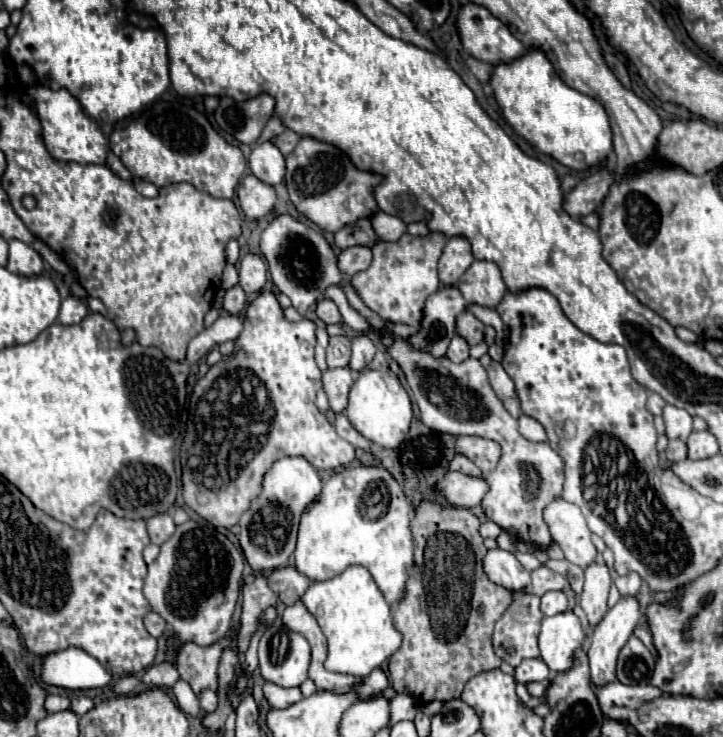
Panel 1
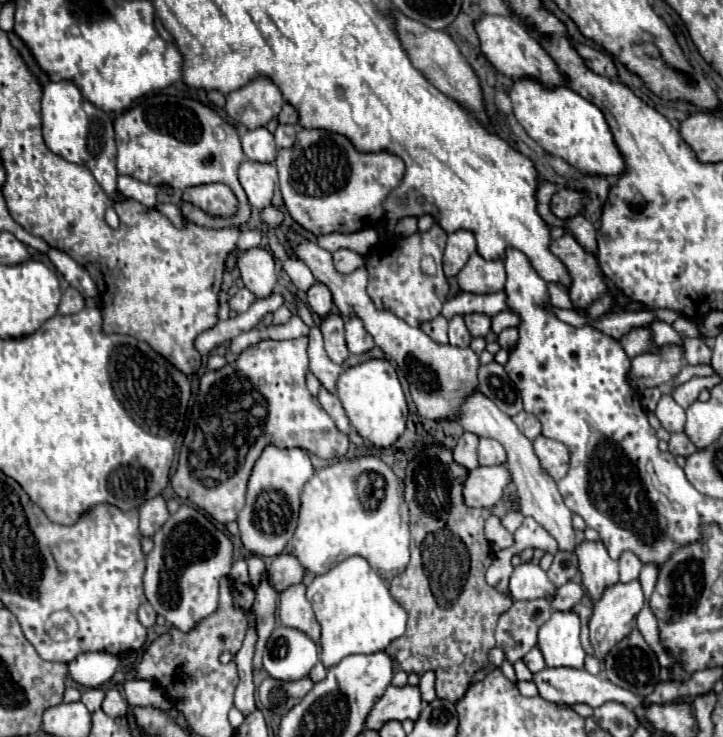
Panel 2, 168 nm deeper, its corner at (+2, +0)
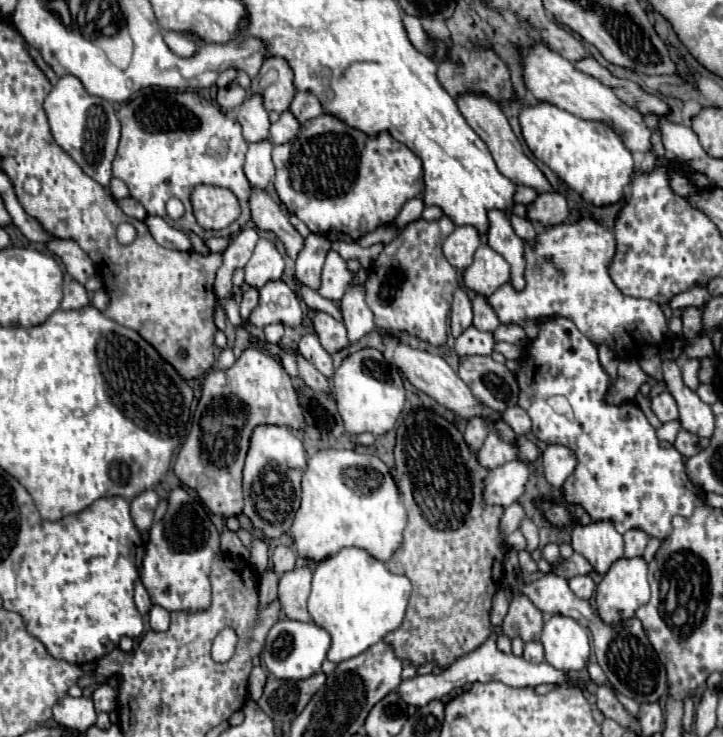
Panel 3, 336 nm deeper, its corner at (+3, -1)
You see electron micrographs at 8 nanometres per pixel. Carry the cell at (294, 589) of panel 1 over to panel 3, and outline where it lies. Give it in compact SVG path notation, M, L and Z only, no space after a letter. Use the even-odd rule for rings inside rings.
M277 545L275 551L273 551L271 561L273 561L273 569L275 569L279 575L283 575L283 573L287 573L287 571L291 571L291 569L295 567L297 555L295 555L295 551L293 551L291 547L287 547L287 545Z

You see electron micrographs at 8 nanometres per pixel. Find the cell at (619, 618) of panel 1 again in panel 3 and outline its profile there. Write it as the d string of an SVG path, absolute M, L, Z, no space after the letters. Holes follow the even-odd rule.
M621 557L617 559L609 571L603 575L601 583L597 585L597 609L599 609L599 617L605 623L619 623L623 619L629 619L635 615L635 611L645 605L649 599L649 583L647 583L647 561L643 557Z

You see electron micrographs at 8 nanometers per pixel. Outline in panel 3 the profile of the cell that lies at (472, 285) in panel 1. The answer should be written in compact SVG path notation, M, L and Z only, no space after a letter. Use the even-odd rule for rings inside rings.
M483 243L475 253L475 261L467 267L463 279L467 289L489 297L503 283L507 283L509 277L511 277L509 263L497 251L493 251L487 243Z

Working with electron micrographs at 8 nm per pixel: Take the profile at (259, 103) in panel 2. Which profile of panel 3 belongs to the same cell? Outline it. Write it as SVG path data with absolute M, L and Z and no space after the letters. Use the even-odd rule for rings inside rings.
M267 57L261 65L257 77L251 81L249 93L261 93L267 111L283 113L289 109L295 97L293 71L283 57Z

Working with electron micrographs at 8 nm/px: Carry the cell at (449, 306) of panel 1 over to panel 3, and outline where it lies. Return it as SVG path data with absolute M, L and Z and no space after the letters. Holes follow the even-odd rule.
M583 217L579 221L567 221L567 223L561 223L555 227L545 227L543 231L537 233L533 245L525 241L525 261L527 261L525 289L517 291L511 283L505 283L487 301L495 309L501 323L519 325L527 333L529 339L535 339L535 335L539 333L541 319L559 315L559 317L571 319L577 325L577 329L583 335L587 335L587 339L591 339L591 343L595 343L597 347L605 343L615 351L615 343L627 341L629 355L631 353L635 355L635 351L639 351L645 345L661 347L667 341L667 335L671 335L661 307L649 299L627 297L615 287L615 283L609 277L609 265L611 265L613 255L615 255L615 235L609 229L595 223L593 219Z

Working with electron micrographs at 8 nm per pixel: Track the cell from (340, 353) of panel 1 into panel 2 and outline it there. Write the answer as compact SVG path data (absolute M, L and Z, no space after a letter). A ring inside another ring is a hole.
M330 314L322 320L320 330L324 334L324 350L328 358L336 364L342 364L350 356L344 338L344 320L338 314Z

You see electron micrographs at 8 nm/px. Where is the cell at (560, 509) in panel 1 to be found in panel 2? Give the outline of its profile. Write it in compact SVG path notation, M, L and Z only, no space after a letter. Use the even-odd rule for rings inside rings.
M476 392L472 394L466 404L462 406L462 418L460 424L464 430L476 434L476 436L484 436L484 438L494 438L498 440L506 454L508 454L508 470L512 474L512 480L518 488L518 496L520 496L520 512L524 516L532 516L560 546L560 550L564 552L574 552L578 546L576 540L576 532L572 526L572 512L568 510L568 506L564 506L562 494L558 492L556 482L540 468L540 462L532 450L532 442L518 430L518 426L512 422L510 416L506 416L502 410L498 410L498 406L488 400L484 394Z

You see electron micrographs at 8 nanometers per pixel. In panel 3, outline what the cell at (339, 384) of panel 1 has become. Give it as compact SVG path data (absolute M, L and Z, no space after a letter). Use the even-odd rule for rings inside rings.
M307 333L301 337L299 341L299 353L315 365L317 371L321 371L325 377L333 375L333 363L331 363L331 355L321 347L319 337L315 333Z

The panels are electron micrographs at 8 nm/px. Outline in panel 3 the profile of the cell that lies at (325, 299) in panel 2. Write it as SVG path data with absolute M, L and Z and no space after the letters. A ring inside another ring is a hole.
M309 233L303 239L303 251L299 251L295 259L295 277L299 279L299 283L305 283L311 289L319 287L321 269L329 249L331 249L331 241L323 235Z

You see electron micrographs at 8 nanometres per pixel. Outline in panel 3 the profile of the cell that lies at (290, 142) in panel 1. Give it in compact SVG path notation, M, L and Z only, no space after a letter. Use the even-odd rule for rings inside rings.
M283 111L279 121L271 123L269 135L275 145L281 145L281 143L291 141L297 135L297 131L299 131L299 121L291 115L291 111Z

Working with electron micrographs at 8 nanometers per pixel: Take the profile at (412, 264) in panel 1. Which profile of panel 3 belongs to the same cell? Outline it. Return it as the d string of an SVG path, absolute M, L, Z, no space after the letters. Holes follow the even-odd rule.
M449 217L437 221L417 219L407 223L399 235L383 247L381 255L367 271L367 305L375 315L375 325L385 331L405 331L435 347L447 343L449 309L457 287L457 269L443 257L441 245L455 229Z

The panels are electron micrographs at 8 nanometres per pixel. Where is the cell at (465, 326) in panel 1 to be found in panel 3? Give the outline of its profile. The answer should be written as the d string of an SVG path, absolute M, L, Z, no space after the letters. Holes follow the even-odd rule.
M477 295L473 299L473 315L475 315L473 325L479 331L495 331L501 325L499 317L495 315L493 307L487 303L487 297L483 297L483 295Z

